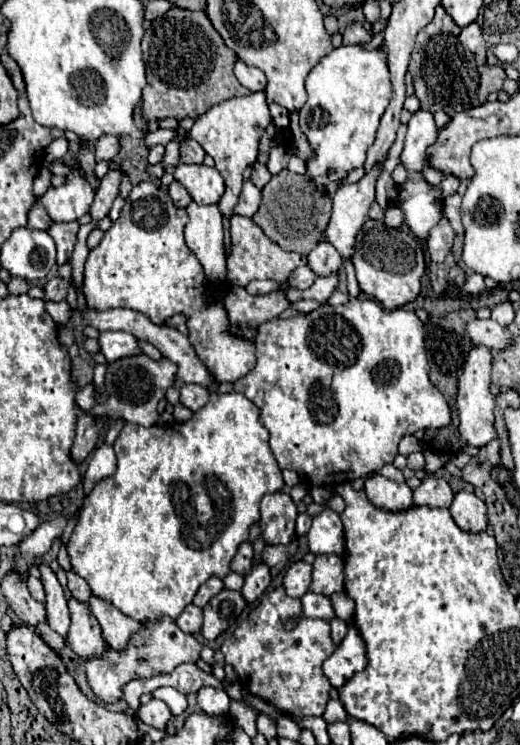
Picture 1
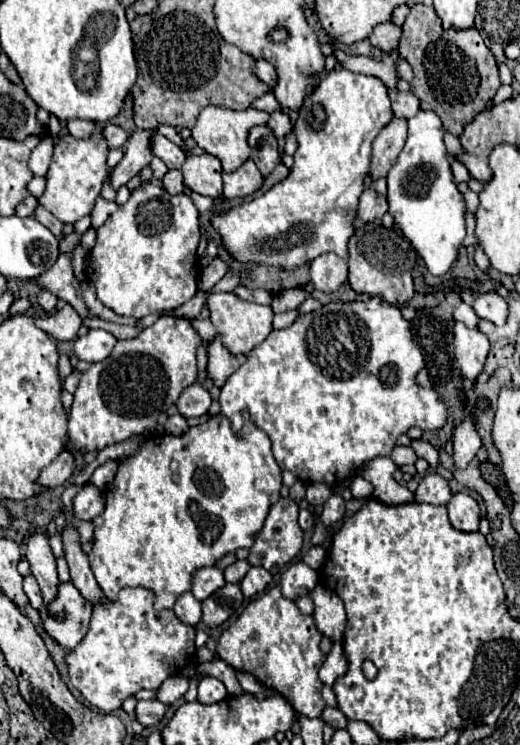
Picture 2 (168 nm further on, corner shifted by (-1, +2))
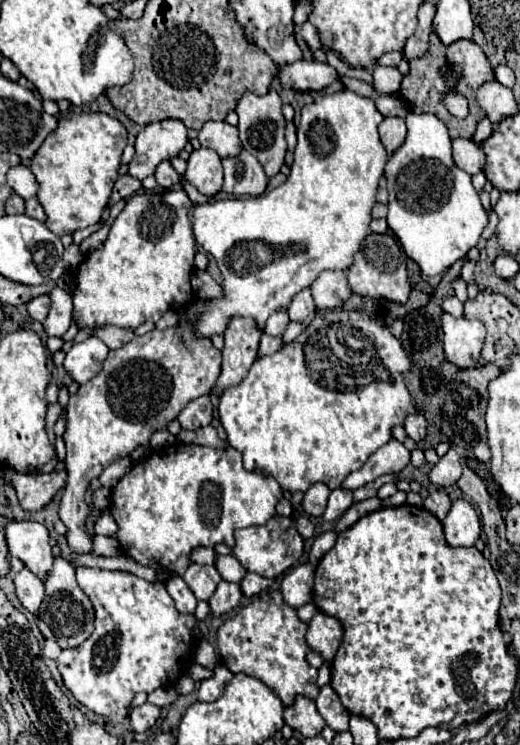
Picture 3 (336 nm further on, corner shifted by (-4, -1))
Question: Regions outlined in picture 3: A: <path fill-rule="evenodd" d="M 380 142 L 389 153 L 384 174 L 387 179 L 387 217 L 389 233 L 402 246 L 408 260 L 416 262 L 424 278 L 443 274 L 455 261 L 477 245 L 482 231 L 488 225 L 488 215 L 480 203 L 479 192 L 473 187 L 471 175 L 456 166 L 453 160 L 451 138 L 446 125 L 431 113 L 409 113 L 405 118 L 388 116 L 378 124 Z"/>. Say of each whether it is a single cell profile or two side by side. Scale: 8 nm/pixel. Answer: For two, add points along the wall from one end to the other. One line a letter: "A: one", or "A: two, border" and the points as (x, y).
A: two, border (405, 118), (405, 137), (389, 154)

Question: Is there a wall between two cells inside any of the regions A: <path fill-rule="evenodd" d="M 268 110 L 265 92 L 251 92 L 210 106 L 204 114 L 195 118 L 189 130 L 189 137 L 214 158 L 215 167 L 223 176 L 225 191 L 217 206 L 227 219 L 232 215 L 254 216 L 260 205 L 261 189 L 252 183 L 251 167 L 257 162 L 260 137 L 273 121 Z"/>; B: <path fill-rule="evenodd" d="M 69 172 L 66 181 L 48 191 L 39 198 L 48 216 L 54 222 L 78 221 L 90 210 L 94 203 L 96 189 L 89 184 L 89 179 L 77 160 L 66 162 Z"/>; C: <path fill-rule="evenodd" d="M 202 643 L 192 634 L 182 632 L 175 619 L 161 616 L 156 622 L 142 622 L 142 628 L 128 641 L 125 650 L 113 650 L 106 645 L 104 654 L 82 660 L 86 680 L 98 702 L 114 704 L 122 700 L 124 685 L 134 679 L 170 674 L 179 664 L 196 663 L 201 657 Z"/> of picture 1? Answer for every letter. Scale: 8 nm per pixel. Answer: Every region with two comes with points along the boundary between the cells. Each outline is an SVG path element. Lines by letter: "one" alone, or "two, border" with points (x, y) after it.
A: two, border (250, 167), (243, 172), (241, 189), (231, 212), (233, 214)
B: one
C: one

